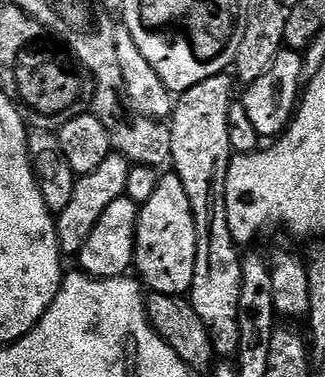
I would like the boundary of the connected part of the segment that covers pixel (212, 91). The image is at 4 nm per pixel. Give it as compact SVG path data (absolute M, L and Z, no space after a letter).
M231 73L210 76L175 99L170 119L171 169L182 180L196 225L196 259L190 301L221 359L235 359L238 352L238 292L242 292L241 251L226 220L226 176L233 153L228 113L234 101Z

